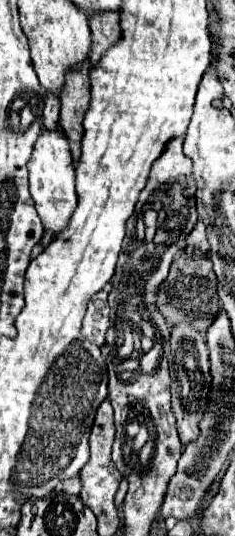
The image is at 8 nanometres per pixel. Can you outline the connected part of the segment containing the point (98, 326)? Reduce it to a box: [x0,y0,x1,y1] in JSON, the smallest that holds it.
[83,292,109,346]

